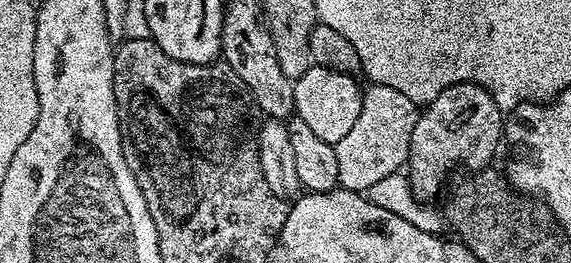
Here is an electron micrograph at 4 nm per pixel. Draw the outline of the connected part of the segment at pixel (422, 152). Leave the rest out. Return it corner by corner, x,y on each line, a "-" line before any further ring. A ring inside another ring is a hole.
460,83
440,91
436,99
419,112
418,122
413,128
408,178
411,191
418,202
430,203
442,189
446,176
457,165
467,165
467,170
487,168
494,152
504,141
504,111
484,91
484,87
472,83

